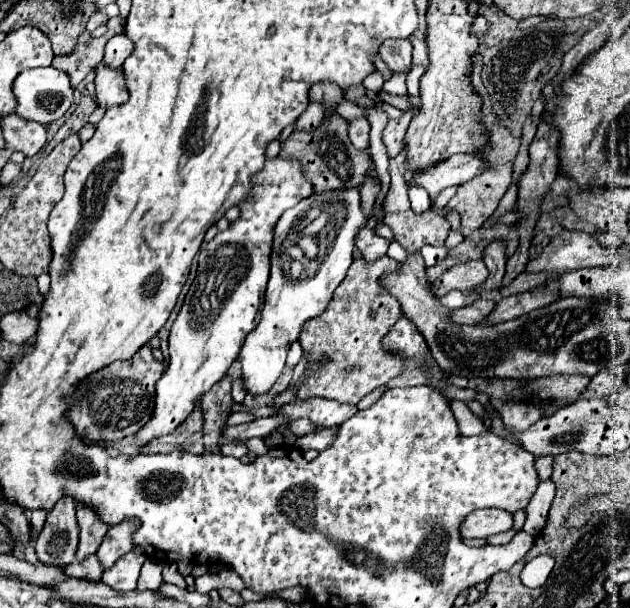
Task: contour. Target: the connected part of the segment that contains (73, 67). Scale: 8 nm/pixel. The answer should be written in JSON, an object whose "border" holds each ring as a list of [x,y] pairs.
{"border":[[[114,17],[114,19],[110,19],[110,27],[108,27],[106,35],[93,38],[89,31],[84,31],[78,38],[74,53],[64,55],[64,57],[54,57],[52,65],[56,69],[66,71],[70,75],[70,79],[72,79],[72,85],[78,85],[103,60],[106,41],[112,35],[122,33],[122,29],[124,29],[122,19]]]}

